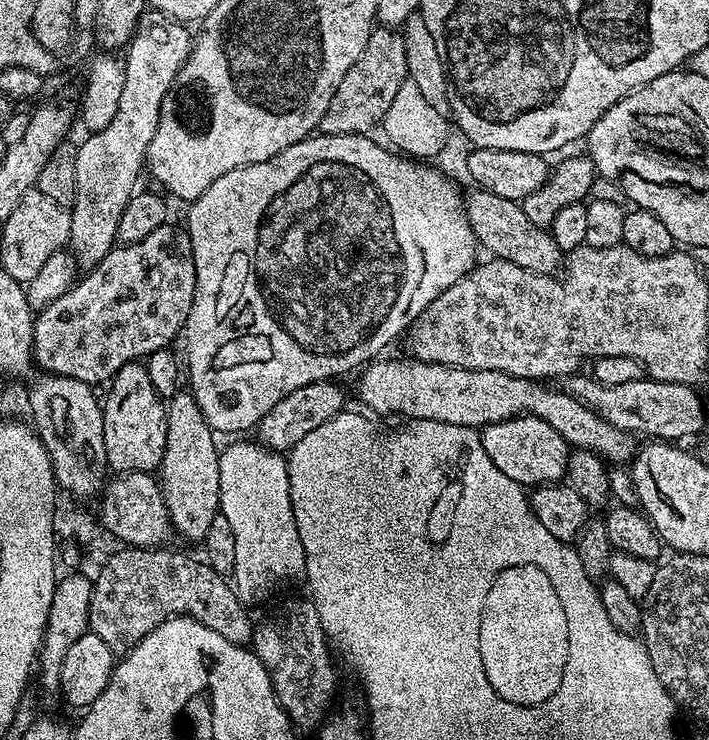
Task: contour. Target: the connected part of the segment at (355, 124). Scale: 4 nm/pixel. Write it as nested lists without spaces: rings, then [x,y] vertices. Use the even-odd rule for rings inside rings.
[[[392,26],[373,27],[366,50],[362,50],[358,62],[346,70],[346,78],[338,82],[338,90],[334,90],[334,98],[330,98],[326,114],[322,114],[319,131],[325,136],[363,136],[371,133],[371,128],[379,129],[386,110],[390,110],[390,102],[394,102],[398,89],[407,79],[403,35]]]

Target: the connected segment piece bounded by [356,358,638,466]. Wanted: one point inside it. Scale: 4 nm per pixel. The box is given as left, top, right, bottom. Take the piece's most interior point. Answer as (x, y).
(473, 398)

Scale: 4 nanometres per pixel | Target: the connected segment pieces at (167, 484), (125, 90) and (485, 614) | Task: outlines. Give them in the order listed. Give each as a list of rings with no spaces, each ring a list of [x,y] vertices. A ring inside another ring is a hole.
[[[191,391],[175,392],[166,407],[166,450],[158,469],[166,510],[177,537],[203,542],[210,530],[210,522],[220,515],[220,448],[216,444],[217,437]]]
[[[145,11],[122,56],[126,70],[126,82],[122,86],[122,99],[118,101],[118,114],[114,114],[114,118],[111,120],[110,126],[106,126],[106,130],[98,130],[85,135],[85,140],[79,141],[76,149],[78,190],[74,194],[74,202],[70,209],[72,214],[70,256],[77,269],[91,270],[95,268],[96,264],[102,262],[102,258],[106,258],[106,254],[112,251],[117,243],[118,218],[122,218],[122,210],[126,210],[126,202],[130,202],[130,198],[137,191],[136,179],[140,176],[140,168],[142,172],[145,167],[150,138],[154,138],[154,130],[158,128],[162,102],[168,91],[172,89],[177,72],[180,71],[180,67],[186,62],[188,53],[192,50],[193,37],[190,32],[188,36],[188,32],[184,28],[187,27],[181,21],[166,16],[162,12]]]
[[[513,562],[494,578],[482,610],[478,646],[486,678],[506,702],[532,708],[558,690],[568,657],[568,623],[550,578],[536,563]]]

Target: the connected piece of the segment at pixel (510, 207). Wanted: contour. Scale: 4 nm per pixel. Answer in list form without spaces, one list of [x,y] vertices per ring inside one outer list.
[[[472,190],[476,192],[467,193],[466,211],[468,221],[476,235],[476,241],[481,249],[488,251],[489,257],[506,262],[514,262],[514,266],[522,266],[522,270],[530,270],[534,274],[543,276],[556,276],[562,268],[562,253],[560,247],[554,242],[551,231],[542,226],[534,226],[530,218],[526,218],[526,210],[523,203],[510,198],[498,198],[498,194],[490,194],[483,190]]]

